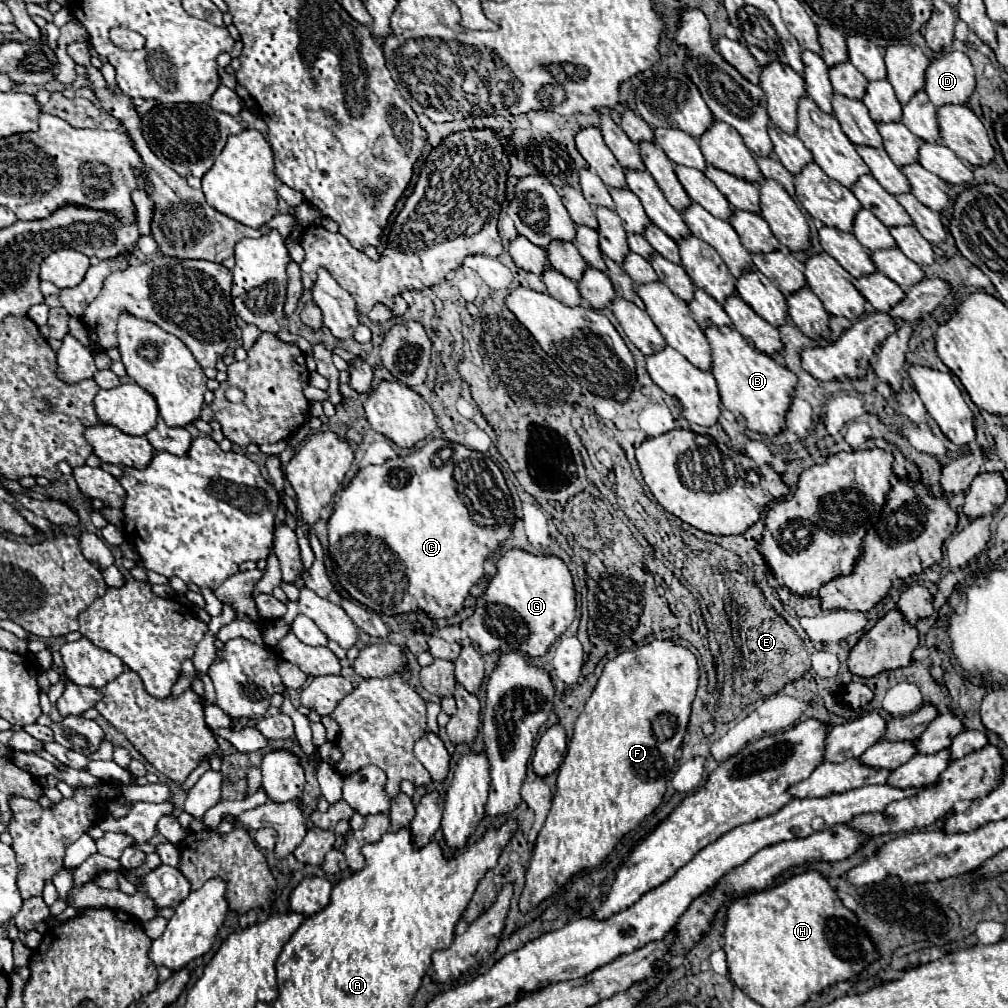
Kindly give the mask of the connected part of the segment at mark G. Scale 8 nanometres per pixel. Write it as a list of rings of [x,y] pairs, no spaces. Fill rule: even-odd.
[[[521,548],[507,550],[497,560],[497,574],[483,596],[477,598],[473,616],[459,624],[479,644],[481,652],[519,650],[543,656],[549,646],[571,626],[575,614],[575,588],[567,564],[559,556],[531,554]]]

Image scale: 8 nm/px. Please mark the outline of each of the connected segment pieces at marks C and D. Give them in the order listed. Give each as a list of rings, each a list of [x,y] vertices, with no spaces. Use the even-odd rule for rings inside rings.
[[[435,438],[405,458],[395,458],[395,460],[389,460],[385,464],[377,464],[377,466],[365,466],[355,474],[355,478],[349,482],[349,486],[345,486],[341,490],[341,494],[337,496],[335,512],[331,514],[329,524],[327,524],[327,528],[329,528],[329,554],[333,558],[333,564],[335,564],[333,570],[337,574],[337,580],[341,582],[341,586],[351,594],[351,598],[361,602],[369,610],[375,610],[379,614],[425,612],[431,618],[449,618],[463,608],[463,600],[469,596],[471,586],[483,576],[485,558],[503,540],[507,540],[507,536],[511,534],[513,522],[515,522],[513,498],[511,498],[511,492],[505,484],[505,478],[503,478],[499,466],[487,454],[481,454],[477,450],[469,450],[463,444],[457,444],[457,442],[451,442],[445,438]],[[473,512],[479,512],[479,524],[473,520]]]
[[[943,52],[925,72],[925,92],[935,106],[967,102],[975,88],[973,64],[965,52]]]

